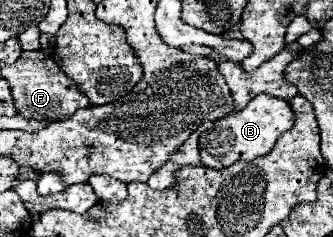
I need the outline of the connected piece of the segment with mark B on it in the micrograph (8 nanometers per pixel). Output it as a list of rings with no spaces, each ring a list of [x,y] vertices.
[[[258,95],[252,99],[242,111],[236,111],[218,121],[212,131],[204,131],[200,137],[200,155],[202,163],[212,169],[224,169],[234,165],[236,161],[252,161],[260,155],[266,155],[276,139],[292,129],[294,125],[294,111],[288,101],[276,99],[272,95]]]

